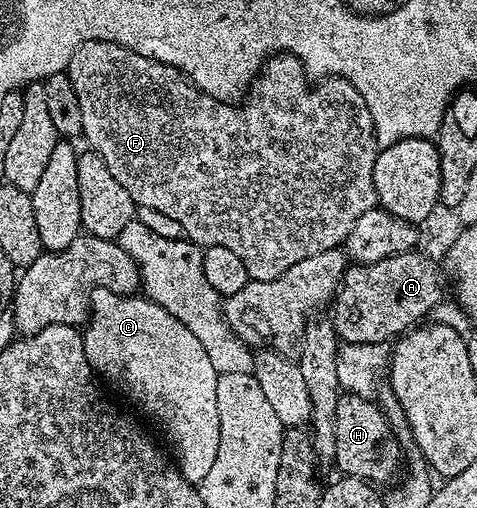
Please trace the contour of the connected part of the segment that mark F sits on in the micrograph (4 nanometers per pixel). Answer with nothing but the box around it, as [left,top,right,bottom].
[64,40,380,282]

